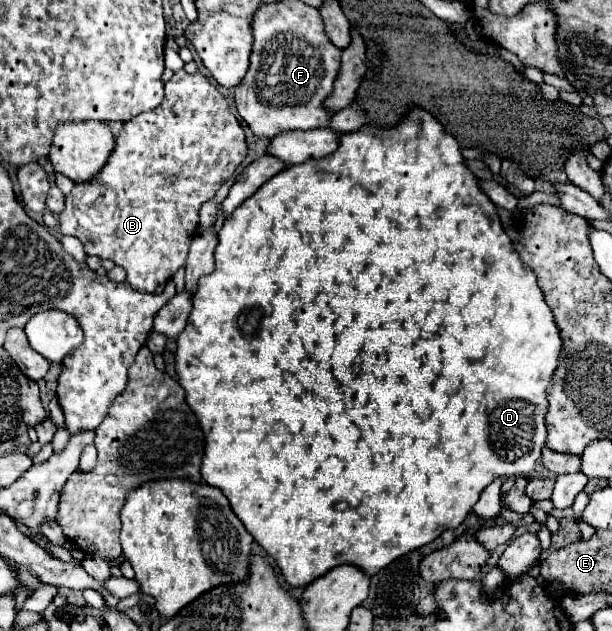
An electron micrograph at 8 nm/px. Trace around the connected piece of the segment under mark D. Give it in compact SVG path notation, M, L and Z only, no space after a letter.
M414 107L398 127L390 129L378 129L374 125L364 125L362 129L354 133L342 133L338 137L338 149L322 159L310 159L300 165L290 165L282 169L278 175L274 175L268 183L264 183L250 199L246 199L242 205L236 207L232 219L224 223L224 227L218 233L218 247L214 251L216 269L214 273L200 279L198 291L194 295L194 307L190 313L190 325L178 335L176 343L176 371L178 371L178 383L186 391L186 401L194 409L194 413L200 419L200 425L206 435L206 453L202 459L202 477L206 483L218 487L228 497L234 513L238 519L246 525L250 535L264 547L268 555L272 555L284 573L286 581L294 587L308 585L314 579L318 579L322 573L330 571L336 565L342 563L354 563L362 567L368 575L374 575L378 569L386 567L394 559L406 555L408 551L414 551L418 547L424 547L426 543L434 541L440 535L440 529L458 529L458 525L466 519L466 515L472 511L474 503L478 501L484 487L488 487L498 477L524 477L530 475L536 469L536 461L540 459L542 447L546 445L546 411L548 411L548 399L546 399L546 387L552 383L552 375L560 363L562 353L562 337L558 333L558 325L554 323L554 315L550 307L544 301L544 295L536 283L536 275L530 271L528 265L522 263L518 251L514 249L514 241L506 235L506 231L500 225L500 217L496 213L496 205L488 199L488 195L480 189L480 179L468 169L466 159L462 155L462 149L458 141L444 131L442 123L438 123L428 111L422 111L422 107Z

